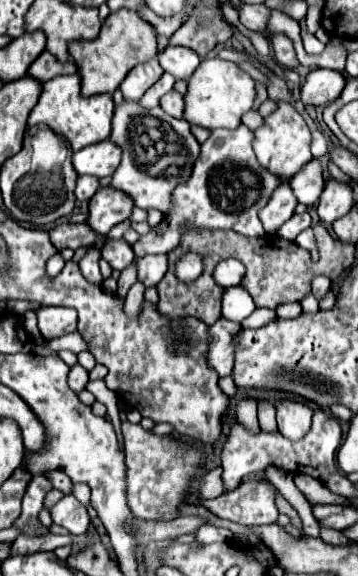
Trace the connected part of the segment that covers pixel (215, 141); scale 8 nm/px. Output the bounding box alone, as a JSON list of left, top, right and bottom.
[132,125,280,257]

